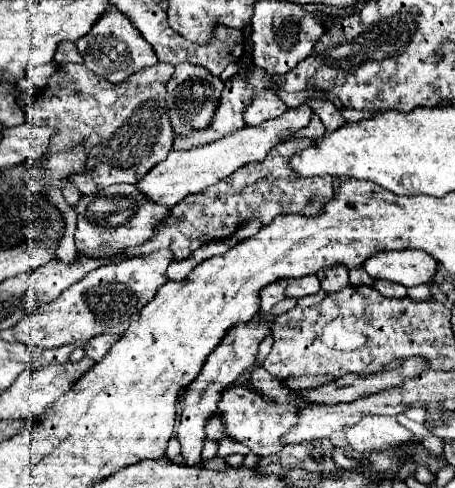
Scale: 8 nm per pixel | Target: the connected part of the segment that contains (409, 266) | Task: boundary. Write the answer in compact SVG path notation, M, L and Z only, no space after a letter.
M389 250L367 258L363 268L373 278L399 282L409 288L431 282L437 270L437 262L435 258L419 250L403 250L403 252Z

